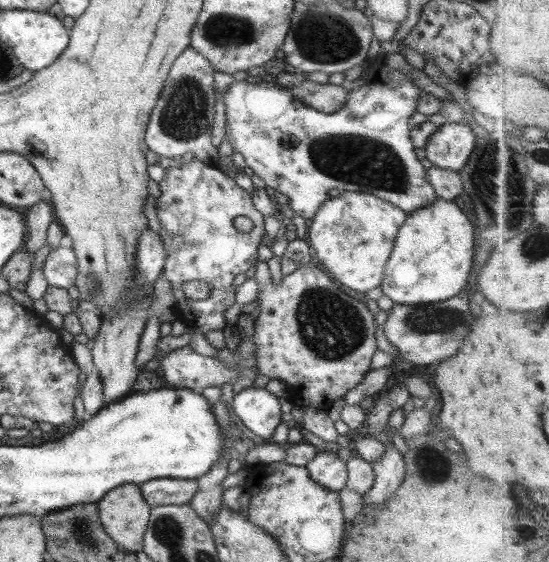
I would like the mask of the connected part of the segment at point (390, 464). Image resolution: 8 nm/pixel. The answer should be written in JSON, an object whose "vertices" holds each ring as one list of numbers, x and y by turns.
{"vertices":[[390,442,385,445,385,448,382,456,370,464,374,483,366,490,366,494,362,494,362,500,366,506,384,503,404,479,403,455]]}

